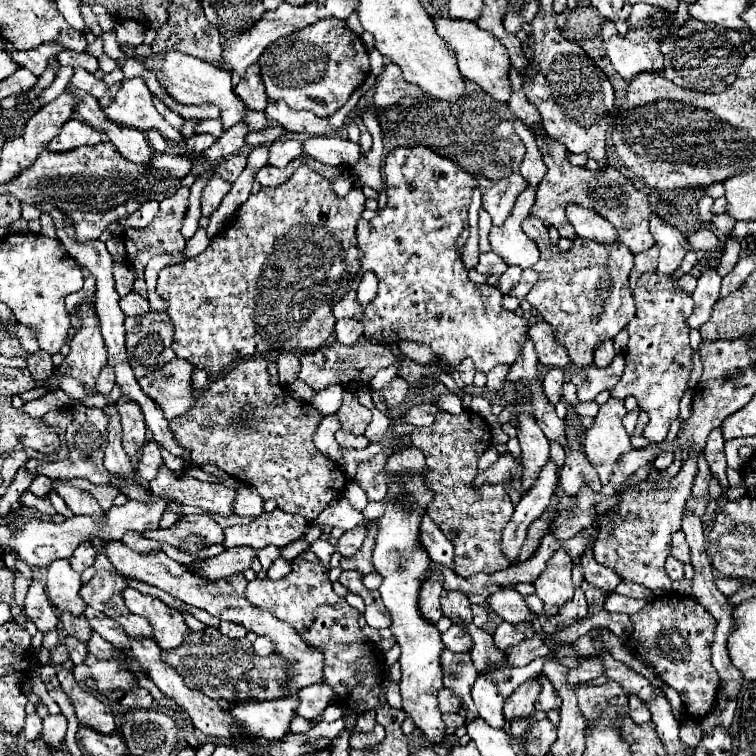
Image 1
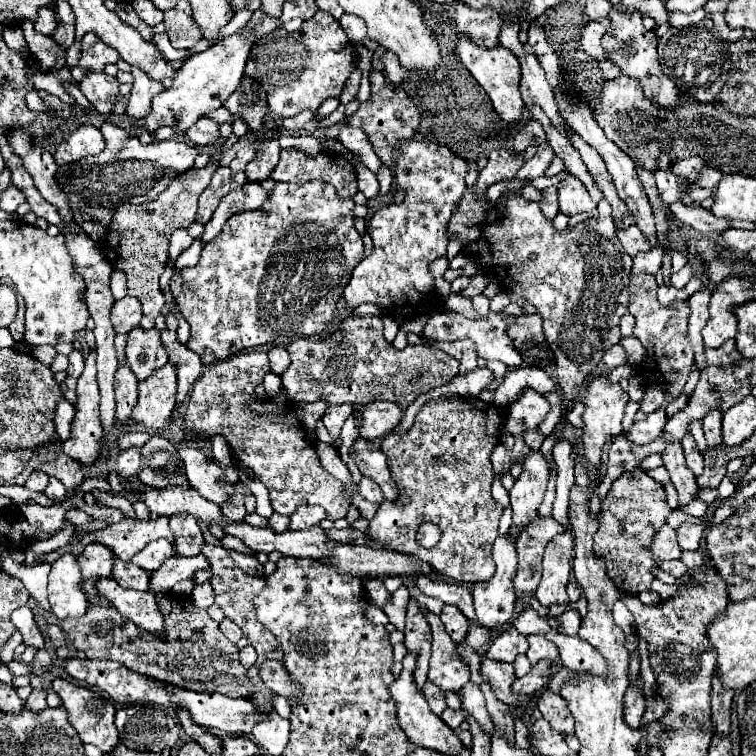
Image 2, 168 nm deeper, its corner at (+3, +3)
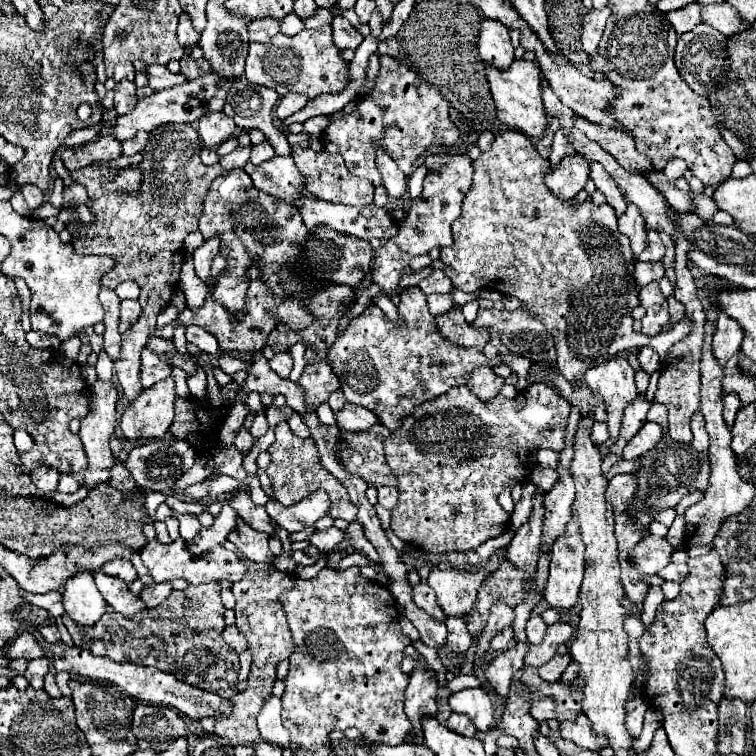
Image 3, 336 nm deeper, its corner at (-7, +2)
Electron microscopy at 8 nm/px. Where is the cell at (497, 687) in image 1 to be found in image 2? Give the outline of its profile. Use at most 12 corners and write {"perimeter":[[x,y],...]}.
{"perimeter":[[465,683],[461,709],[485,733],[493,721],[485,709],[485,697],[475,683]]}

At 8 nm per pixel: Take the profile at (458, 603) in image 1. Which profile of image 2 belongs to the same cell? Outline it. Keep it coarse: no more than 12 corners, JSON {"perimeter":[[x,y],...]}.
{"perimeter":[[445,605],[441,621],[455,643],[469,629],[467,617],[455,605]]}

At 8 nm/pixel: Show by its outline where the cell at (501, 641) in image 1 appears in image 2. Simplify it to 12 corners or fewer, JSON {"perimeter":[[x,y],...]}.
{"perimeter":[[515,629],[501,633],[485,657],[513,663],[527,649],[525,635]]}

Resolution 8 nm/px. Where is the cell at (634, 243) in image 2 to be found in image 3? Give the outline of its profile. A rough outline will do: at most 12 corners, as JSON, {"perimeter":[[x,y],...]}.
{"perimeter":[[651,230],[639,260],[657,262],[665,254],[659,234]]}

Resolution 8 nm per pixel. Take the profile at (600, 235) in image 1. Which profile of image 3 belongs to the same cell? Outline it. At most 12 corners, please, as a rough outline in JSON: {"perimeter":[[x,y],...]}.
{"perimeter":[[581,154],[561,160],[545,176],[549,190],[573,200],[587,184]]}

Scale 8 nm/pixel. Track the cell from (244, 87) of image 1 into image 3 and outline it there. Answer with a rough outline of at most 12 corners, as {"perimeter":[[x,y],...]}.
{"perimeter":[[241,80],[225,112],[239,128],[259,128],[277,154],[289,156],[273,124],[279,96]]}

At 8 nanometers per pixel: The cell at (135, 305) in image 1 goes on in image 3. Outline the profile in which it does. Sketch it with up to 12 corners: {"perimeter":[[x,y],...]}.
{"perimeter":[[137,300],[121,302],[119,332],[127,332],[139,318]]}

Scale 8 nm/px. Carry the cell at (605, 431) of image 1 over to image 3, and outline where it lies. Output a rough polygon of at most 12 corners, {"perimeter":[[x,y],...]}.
{"perimeter":[[621,356],[587,370],[603,398],[609,438],[617,440],[623,410],[639,396],[633,368]]}

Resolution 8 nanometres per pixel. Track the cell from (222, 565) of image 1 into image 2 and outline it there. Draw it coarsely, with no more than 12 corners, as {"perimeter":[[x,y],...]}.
{"perimeter":[[205,555],[169,557],[151,573],[151,593],[167,593],[197,569]]}

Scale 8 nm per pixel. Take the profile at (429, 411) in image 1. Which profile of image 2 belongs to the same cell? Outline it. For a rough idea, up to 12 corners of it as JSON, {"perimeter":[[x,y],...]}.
{"perimeter":[[389,403],[361,405],[359,435],[383,439],[403,419]]}

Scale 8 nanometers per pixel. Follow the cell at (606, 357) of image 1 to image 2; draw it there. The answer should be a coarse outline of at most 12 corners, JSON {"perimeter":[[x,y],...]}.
{"perimeter":[[621,345],[605,353],[603,363],[609,369],[627,365],[627,353]]}

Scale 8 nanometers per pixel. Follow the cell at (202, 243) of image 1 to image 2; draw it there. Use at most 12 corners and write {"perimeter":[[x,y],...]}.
{"perimeter":[[161,331],[169,363],[177,367],[177,407],[201,377],[197,353]]}

